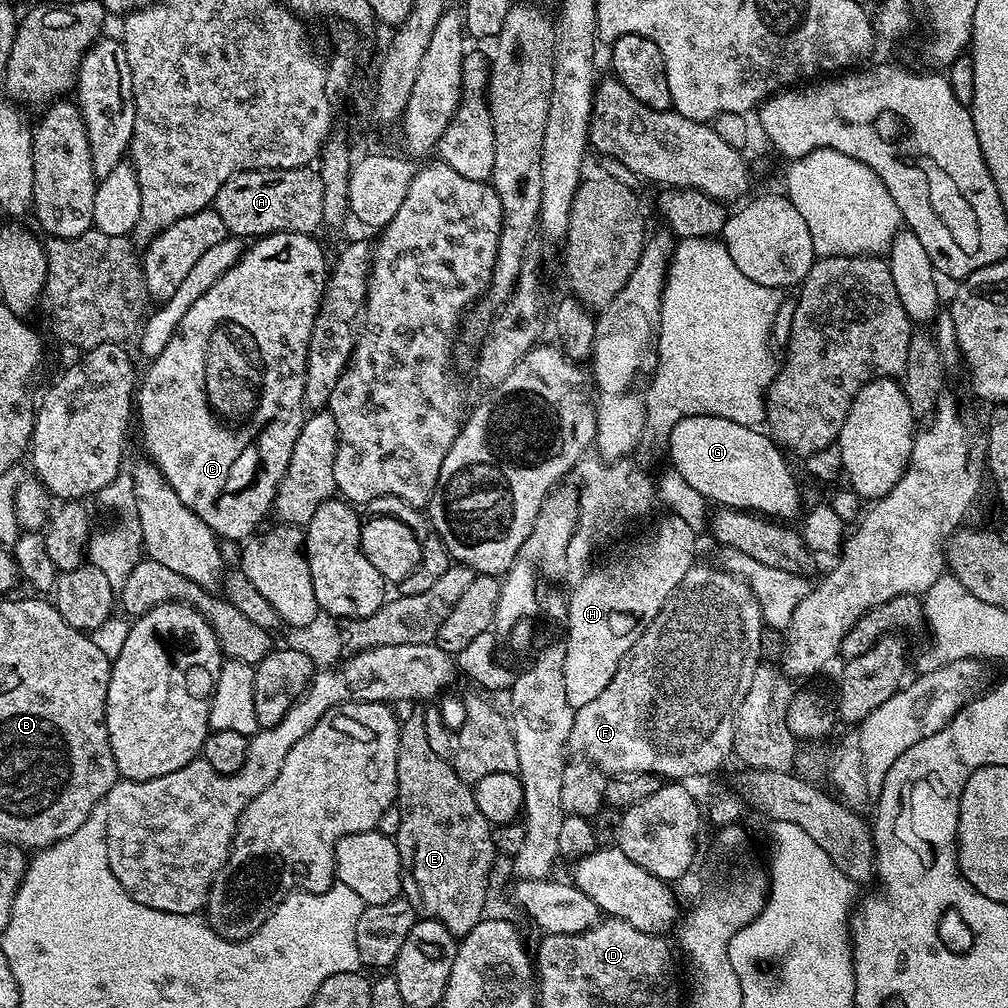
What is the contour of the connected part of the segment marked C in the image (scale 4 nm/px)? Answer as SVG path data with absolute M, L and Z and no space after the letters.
M275 232L269 236L261 236L255 241L256 244L247 249L244 255L240 257L232 268L226 270L224 274L218 278L214 286L210 287L210 290L206 291L206 294L202 294L200 298L192 306L190 310L186 311L186 316L182 318L182 322L178 323L178 328L174 330L173 337L170 338L170 342L167 343L166 348L162 350L160 354L150 360L148 365L148 373L143 373L142 379L138 384L138 391L134 397L135 407L138 409L138 424L140 420L140 436L144 439L144 448L147 455L150 457L152 463L162 470L162 474L166 478L166 482L170 482L170 486L174 486L174 494L178 494L178 498L182 498L182 502L190 510L194 510L194 514L198 514L198 518L202 518L202 522L206 522L206 526L210 526L210 530L215 532L217 537L221 541L224 540L240 540L244 542L249 539L265 523L263 522L267 516L273 511L276 502L276 491L278 486L282 482L282 478L286 474L286 466L290 466L290 454L294 454L294 442L298 442L298 434L302 430L306 419L306 409L304 407L304 387L306 386L306 354L308 353L308 343L312 337L312 331L314 330L314 318L318 314L320 309L320 300L324 296L324 286L328 283L328 274L330 271L330 260L324 257L324 248L316 241L315 235L306 232Z

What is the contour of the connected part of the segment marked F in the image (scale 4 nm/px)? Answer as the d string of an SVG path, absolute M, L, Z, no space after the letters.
M696 562L688 574L682 579L678 587L673 590L672 596L661 608L661 612L650 622L645 632L634 642L634 646L626 651L609 685L594 701L576 709L574 726L568 739L568 748L577 757L593 761L609 777L622 774L638 774L649 772L658 774L668 782L688 782L691 776L708 776L716 772L724 764L727 756L733 755L734 718L742 698L746 698L746 690L750 690L750 682L756 671L760 669L762 657L759 646L759 635L766 627L764 619L760 617L760 607L754 594L748 588L748 583L735 576L733 572L724 571L723 567Z

